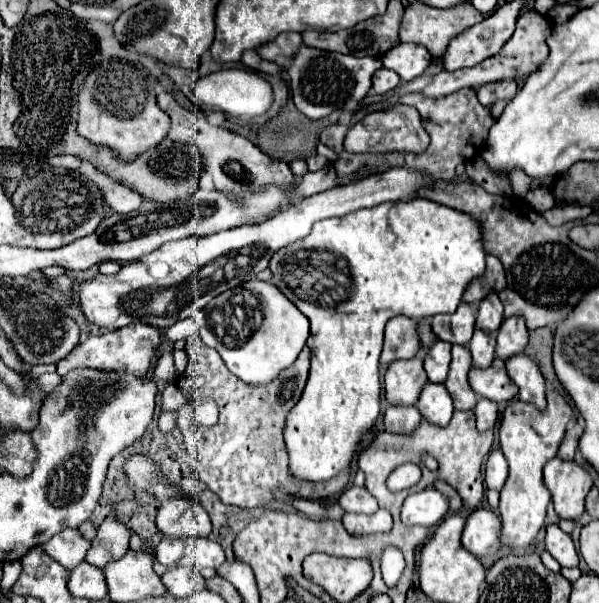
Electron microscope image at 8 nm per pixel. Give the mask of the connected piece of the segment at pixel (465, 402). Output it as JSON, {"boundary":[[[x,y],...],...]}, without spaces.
{"boundary":[[[454,345],[452,347],[450,373],[448,373],[444,387],[448,389],[456,411],[470,411],[476,407],[478,397],[468,383],[468,371],[470,369],[472,369],[472,359],[468,359],[468,349],[462,345]]]}

